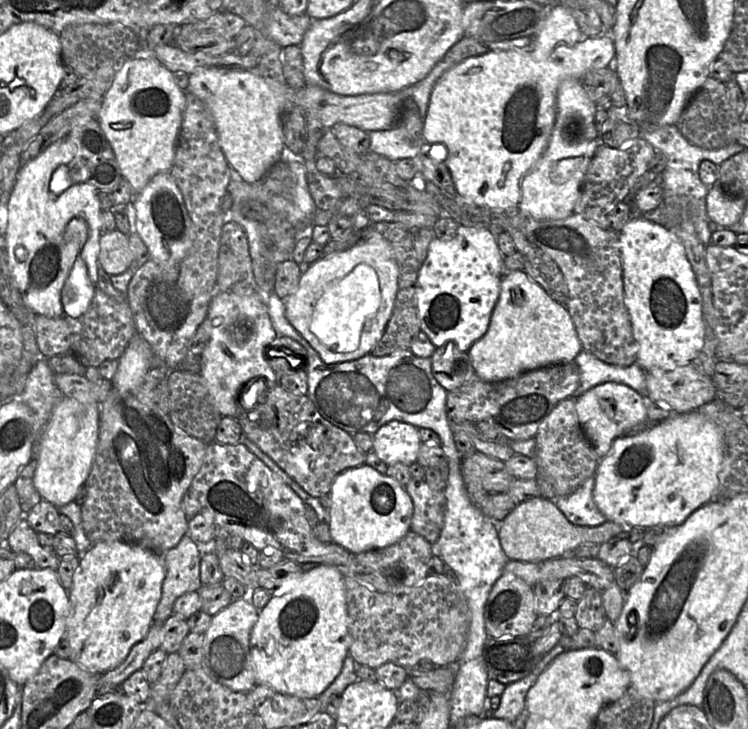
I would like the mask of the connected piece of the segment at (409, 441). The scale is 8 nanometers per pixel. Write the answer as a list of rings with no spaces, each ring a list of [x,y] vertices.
[[[392,420],[373,434],[372,451],[387,465],[402,463],[410,466],[417,461],[422,444],[418,430],[409,423]]]

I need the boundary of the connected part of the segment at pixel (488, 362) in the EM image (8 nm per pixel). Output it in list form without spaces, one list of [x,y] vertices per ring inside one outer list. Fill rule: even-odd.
[[[524,271],[505,272],[499,299],[486,333],[470,347],[468,354],[476,376],[487,382],[514,378],[524,372],[569,363],[582,345],[565,305],[554,300]]]

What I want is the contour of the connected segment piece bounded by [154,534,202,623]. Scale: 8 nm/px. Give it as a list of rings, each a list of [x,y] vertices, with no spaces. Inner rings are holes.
[[[187,534],[164,554],[166,576],[154,621],[164,623],[173,615],[173,605],[177,598],[185,593],[198,592],[202,586],[200,560],[199,547]]]

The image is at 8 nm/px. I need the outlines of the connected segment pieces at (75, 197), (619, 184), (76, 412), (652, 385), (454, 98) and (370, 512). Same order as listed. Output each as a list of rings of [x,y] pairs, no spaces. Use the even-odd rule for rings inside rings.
[[[66,138],[51,144],[34,159],[22,165],[7,202],[8,222],[4,234],[7,264],[26,306],[36,315],[79,317],[88,309],[96,291],[99,241],[102,235],[98,190],[89,183],[75,182],[73,179],[71,186],[59,194],[49,188],[53,172],[62,165],[68,166],[76,152],[76,145]],[[19,246],[24,247],[27,252],[27,258],[23,262],[18,261],[15,255]]]
[[[639,137],[619,148],[600,143],[586,173],[574,212],[604,229],[611,229],[609,214],[615,206],[633,194],[636,181],[648,169],[655,149]]]
[[[63,396],[53,408],[45,428],[37,467],[34,473],[34,486],[42,499],[60,507],[75,500],[79,489],[85,486],[99,439],[100,405],[81,403]]]
[[[693,363],[673,370],[654,368],[645,372],[647,400],[665,405],[674,413],[687,413],[717,399],[717,389],[712,377],[700,373]]]
[[[604,35],[588,37],[574,46],[559,45],[543,61],[536,61],[526,49],[491,51],[467,58],[445,72],[433,87],[423,134],[429,145],[446,147],[444,163],[451,172],[457,194],[472,199],[478,206],[503,210],[518,208],[522,181],[547,148],[555,123],[560,83],[606,68],[614,58],[614,43],[609,35]]]
[[[365,463],[338,474],[332,483],[330,497],[329,530],[332,542],[351,554],[386,548],[411,530],[414,509],[405,488]]]

